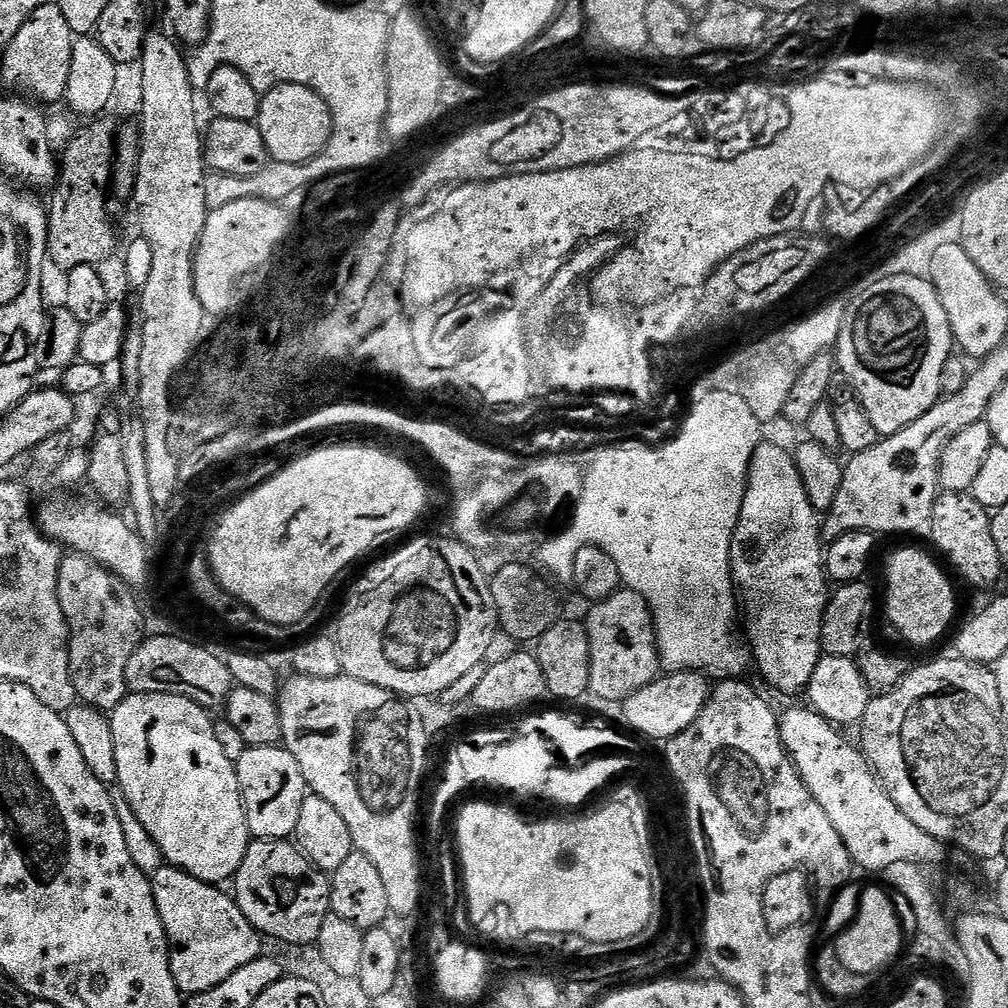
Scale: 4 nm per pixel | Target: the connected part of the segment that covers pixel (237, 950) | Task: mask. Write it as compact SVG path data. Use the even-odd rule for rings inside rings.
M171 866L158 869L150 879L154 902L168 935L174 982L181 993L193 996L202 990L214 990L246 962L254 962L262 955L261 933L242 914L235 899L224 893L223 887L202 882Z

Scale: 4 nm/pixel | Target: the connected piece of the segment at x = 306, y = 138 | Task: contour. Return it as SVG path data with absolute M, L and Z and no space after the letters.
M282 83L261 97L256 123L274 162L304 164L320 155L333 132L333 118L328 103L308 86Z

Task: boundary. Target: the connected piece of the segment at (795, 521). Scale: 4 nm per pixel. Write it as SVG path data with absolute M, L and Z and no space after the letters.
M760 443L750 462L746 498L732 539L732 579L736 581L739 599L743 607L744 604L748 607L748 616L752 619L750 652L755 667L757 664L761 674L780 692L803 693L822 655L824 612L828 609L830 595L830 581L824 570L825 551L822 520L814 506L810 506L795 455L776 444Z

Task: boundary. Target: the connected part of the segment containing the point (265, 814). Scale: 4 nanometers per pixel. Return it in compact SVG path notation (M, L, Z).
M283 746L248 747L242 758L234 761L240 793L244 799L248 831L258 840L286 840L296 835L302 802L310 795L298 758Z

